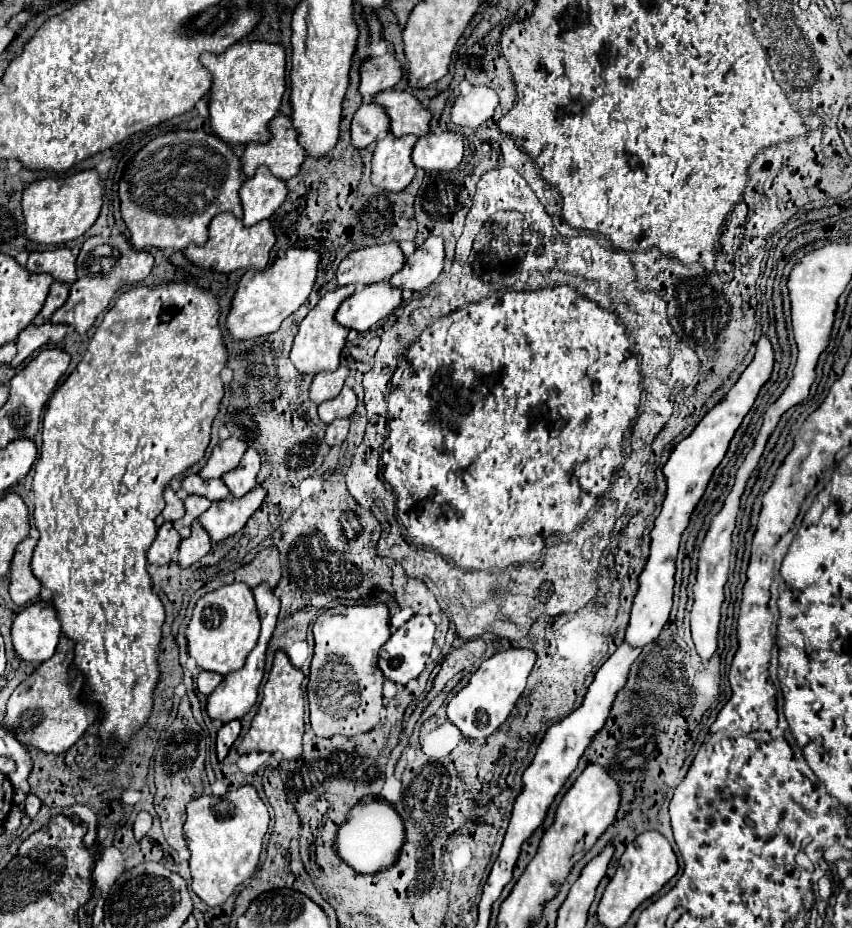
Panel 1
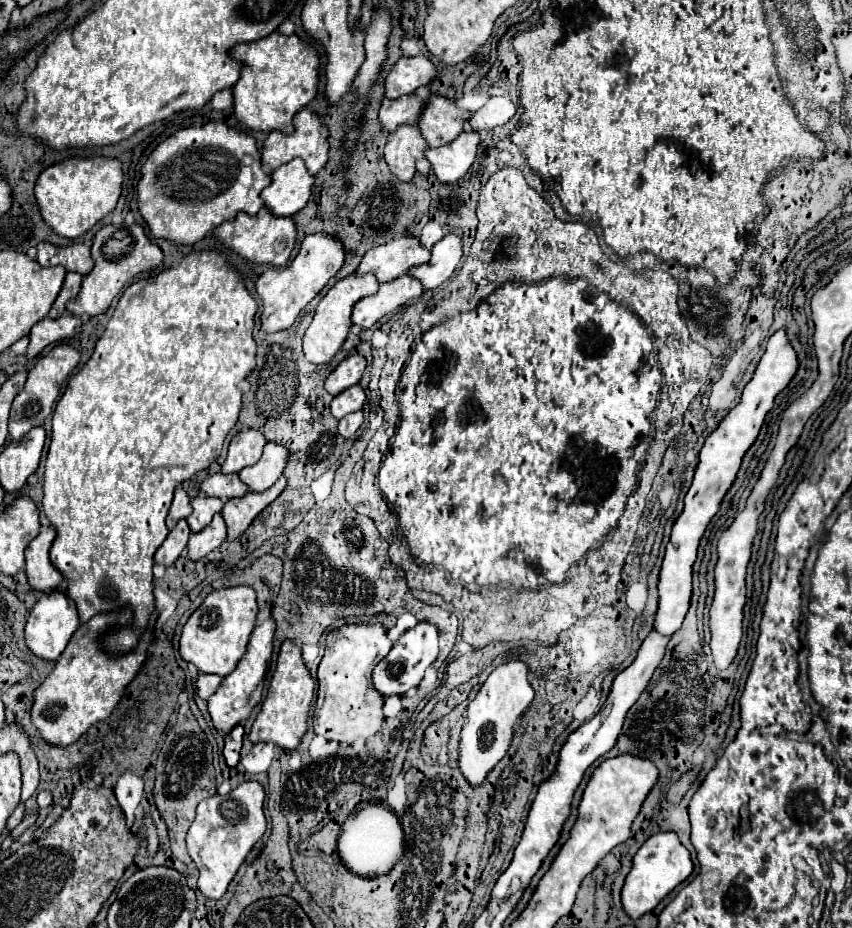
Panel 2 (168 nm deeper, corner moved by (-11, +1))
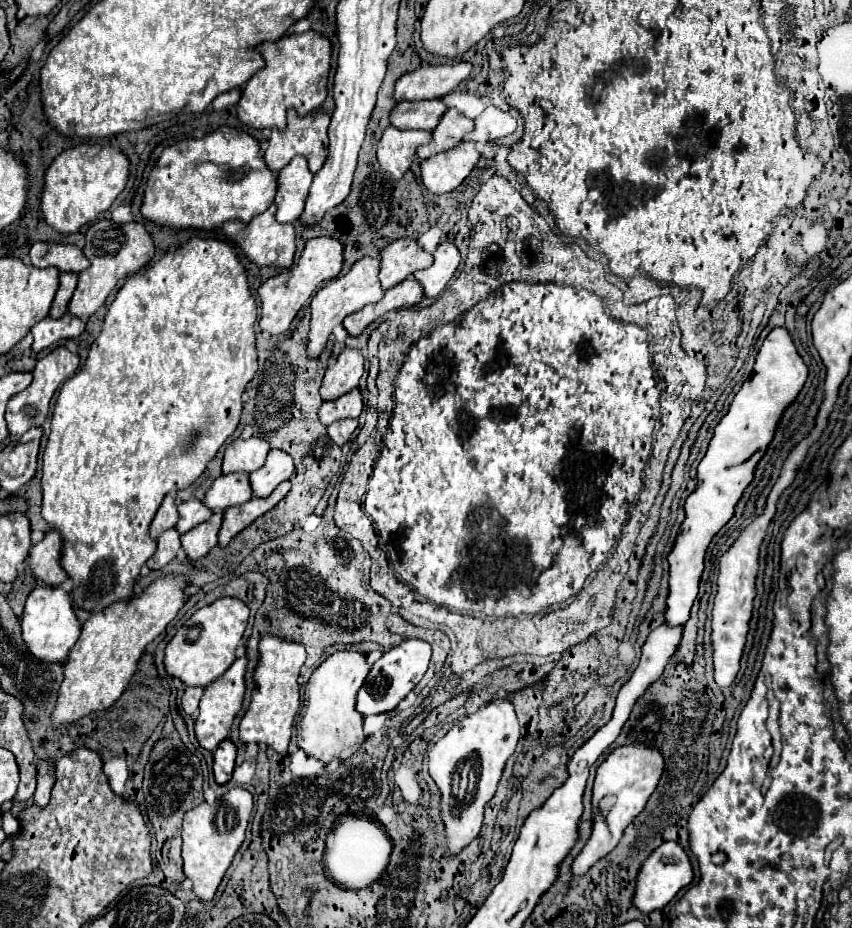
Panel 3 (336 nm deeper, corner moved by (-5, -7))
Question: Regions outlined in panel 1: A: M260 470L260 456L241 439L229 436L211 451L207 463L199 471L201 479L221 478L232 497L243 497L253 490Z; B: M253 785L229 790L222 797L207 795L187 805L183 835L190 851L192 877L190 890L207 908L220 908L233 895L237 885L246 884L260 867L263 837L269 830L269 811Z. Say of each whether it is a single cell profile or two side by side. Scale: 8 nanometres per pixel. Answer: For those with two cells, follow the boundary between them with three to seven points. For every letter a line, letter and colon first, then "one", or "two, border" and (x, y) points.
A: two, border (248, 448), (242, 454), (236, 466), (220, 477)
B: one

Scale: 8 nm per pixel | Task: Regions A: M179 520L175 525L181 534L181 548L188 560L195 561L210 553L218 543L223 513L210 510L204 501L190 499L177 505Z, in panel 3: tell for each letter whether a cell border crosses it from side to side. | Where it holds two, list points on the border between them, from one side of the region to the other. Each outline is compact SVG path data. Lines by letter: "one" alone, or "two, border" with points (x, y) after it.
A: two, border (213, 513), (208, 519), (181, 535)

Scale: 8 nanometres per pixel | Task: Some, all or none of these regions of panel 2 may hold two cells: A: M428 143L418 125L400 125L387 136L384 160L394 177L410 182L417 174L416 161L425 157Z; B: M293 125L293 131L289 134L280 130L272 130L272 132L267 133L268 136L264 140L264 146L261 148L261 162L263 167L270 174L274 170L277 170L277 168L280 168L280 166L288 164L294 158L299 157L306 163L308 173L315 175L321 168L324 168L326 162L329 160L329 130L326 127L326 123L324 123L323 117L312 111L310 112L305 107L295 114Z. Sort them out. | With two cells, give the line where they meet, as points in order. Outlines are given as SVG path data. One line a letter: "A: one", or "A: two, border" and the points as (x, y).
A: one
B: one

